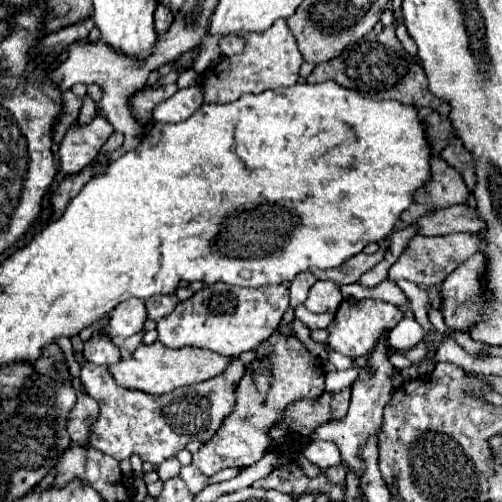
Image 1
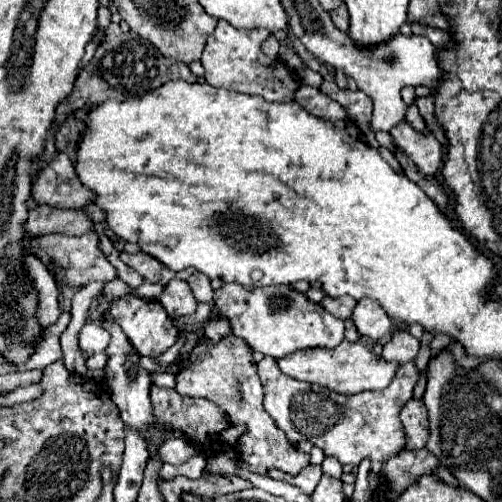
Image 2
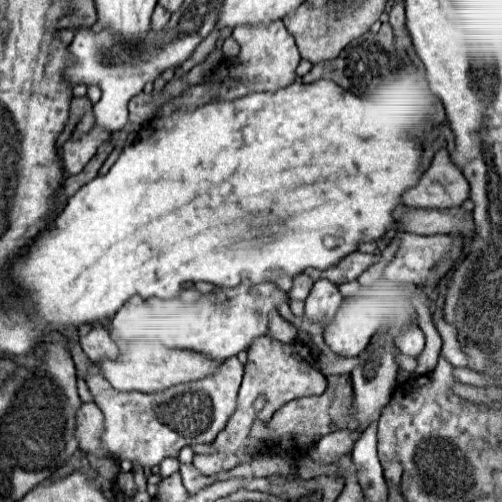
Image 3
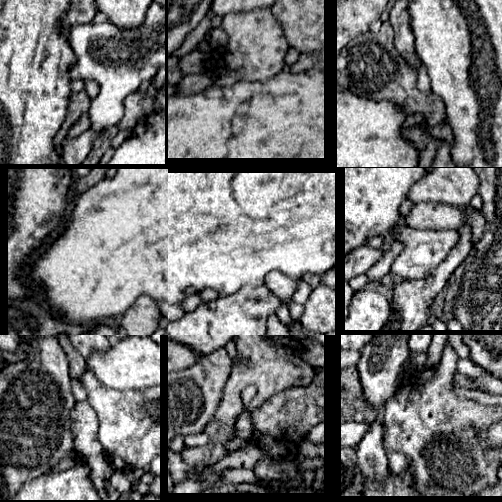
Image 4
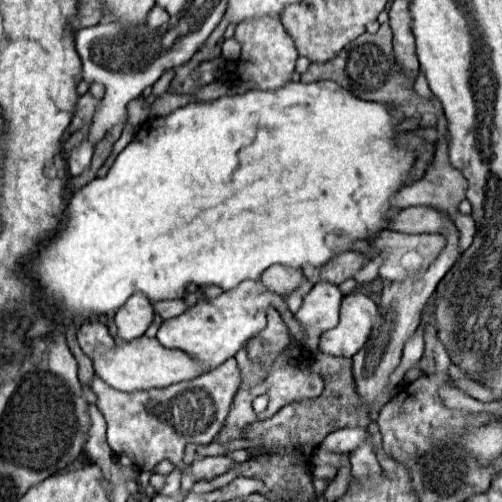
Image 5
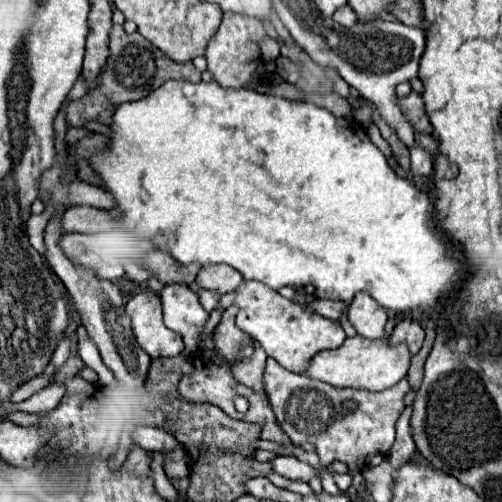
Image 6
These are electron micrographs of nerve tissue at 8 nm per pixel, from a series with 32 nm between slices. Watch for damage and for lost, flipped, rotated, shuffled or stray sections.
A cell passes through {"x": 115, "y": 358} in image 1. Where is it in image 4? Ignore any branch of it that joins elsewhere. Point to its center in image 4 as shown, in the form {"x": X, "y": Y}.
{"x": 88, "y": 336}

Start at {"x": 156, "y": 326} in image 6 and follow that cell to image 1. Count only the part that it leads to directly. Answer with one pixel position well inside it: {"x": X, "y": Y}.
{"x": 358, "y": 325}

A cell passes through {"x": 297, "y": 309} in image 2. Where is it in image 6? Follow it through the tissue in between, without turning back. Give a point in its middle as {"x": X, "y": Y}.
{"x": 291, "y": 336}

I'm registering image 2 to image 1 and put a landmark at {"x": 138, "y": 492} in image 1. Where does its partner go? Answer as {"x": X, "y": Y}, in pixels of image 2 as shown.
{"x": 363, "y": 492}

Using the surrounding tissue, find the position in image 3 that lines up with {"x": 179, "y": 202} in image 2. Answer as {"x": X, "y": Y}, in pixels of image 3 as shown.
{"x": 322, "y": 202}

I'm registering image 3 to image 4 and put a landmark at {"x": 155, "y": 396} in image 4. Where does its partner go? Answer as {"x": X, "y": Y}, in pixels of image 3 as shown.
{"x": 163, "y": 398}

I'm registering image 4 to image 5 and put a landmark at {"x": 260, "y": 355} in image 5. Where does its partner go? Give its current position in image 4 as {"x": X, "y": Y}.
{"x": 249, "y": 345}

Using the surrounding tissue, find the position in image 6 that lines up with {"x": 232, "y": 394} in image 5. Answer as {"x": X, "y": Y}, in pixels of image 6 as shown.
{"x": 269, "y": 394}

